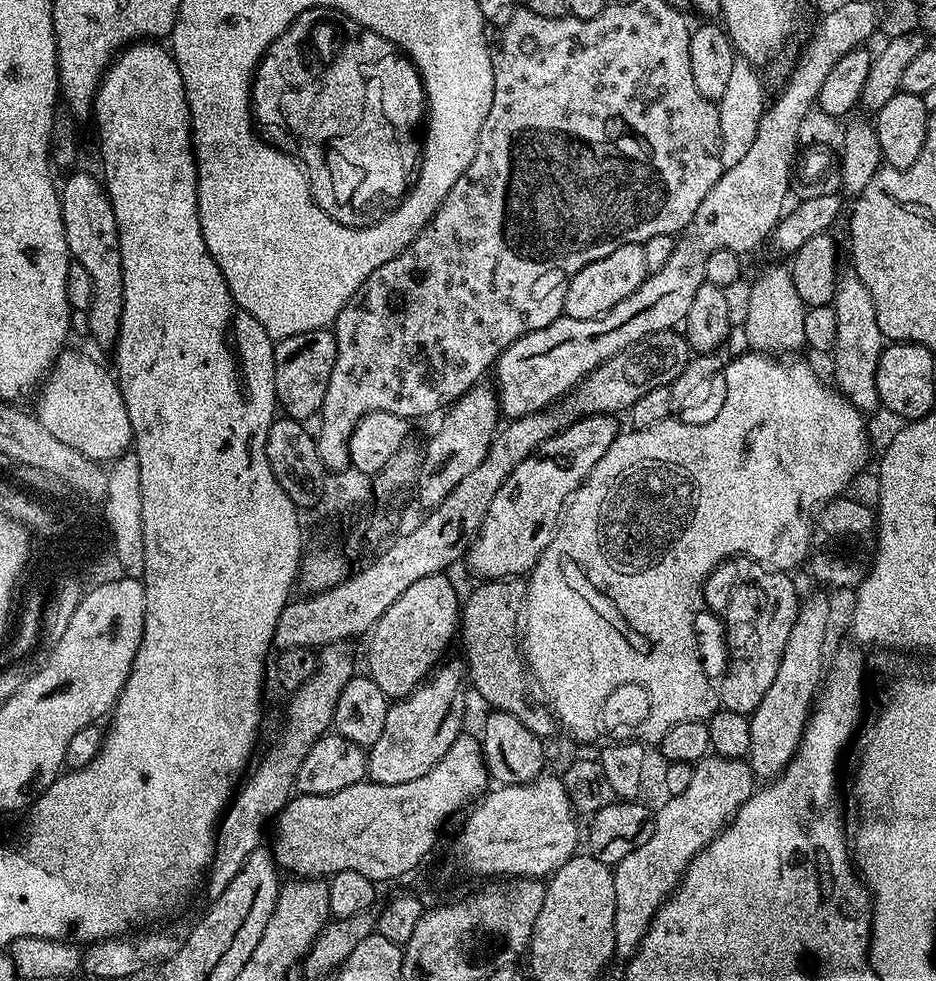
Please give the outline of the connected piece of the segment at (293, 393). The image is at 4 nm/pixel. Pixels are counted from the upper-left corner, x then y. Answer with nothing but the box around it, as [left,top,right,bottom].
[274,328,336,422]

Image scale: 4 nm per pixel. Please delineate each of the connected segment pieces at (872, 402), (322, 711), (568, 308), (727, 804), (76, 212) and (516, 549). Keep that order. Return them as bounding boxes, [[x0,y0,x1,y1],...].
[[830,274,886,414],[206,646,354,898],[563,244,650,320],[612,754,753,958],[59,171,124,346],[466,415,621,580]]

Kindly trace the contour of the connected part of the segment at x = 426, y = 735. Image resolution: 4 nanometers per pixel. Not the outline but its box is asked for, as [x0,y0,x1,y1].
[367,659,466,784]

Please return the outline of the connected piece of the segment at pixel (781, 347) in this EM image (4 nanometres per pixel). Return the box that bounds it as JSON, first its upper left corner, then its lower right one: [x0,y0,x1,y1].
[744,267,806,354]

